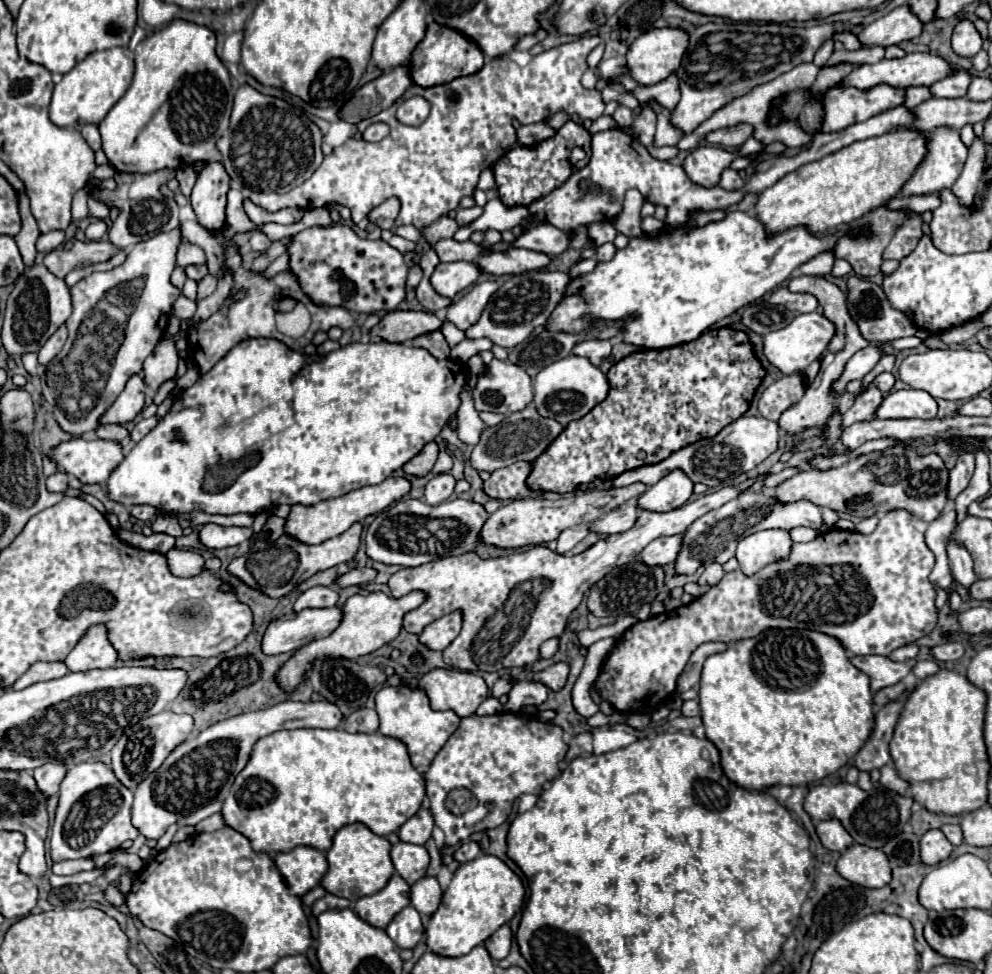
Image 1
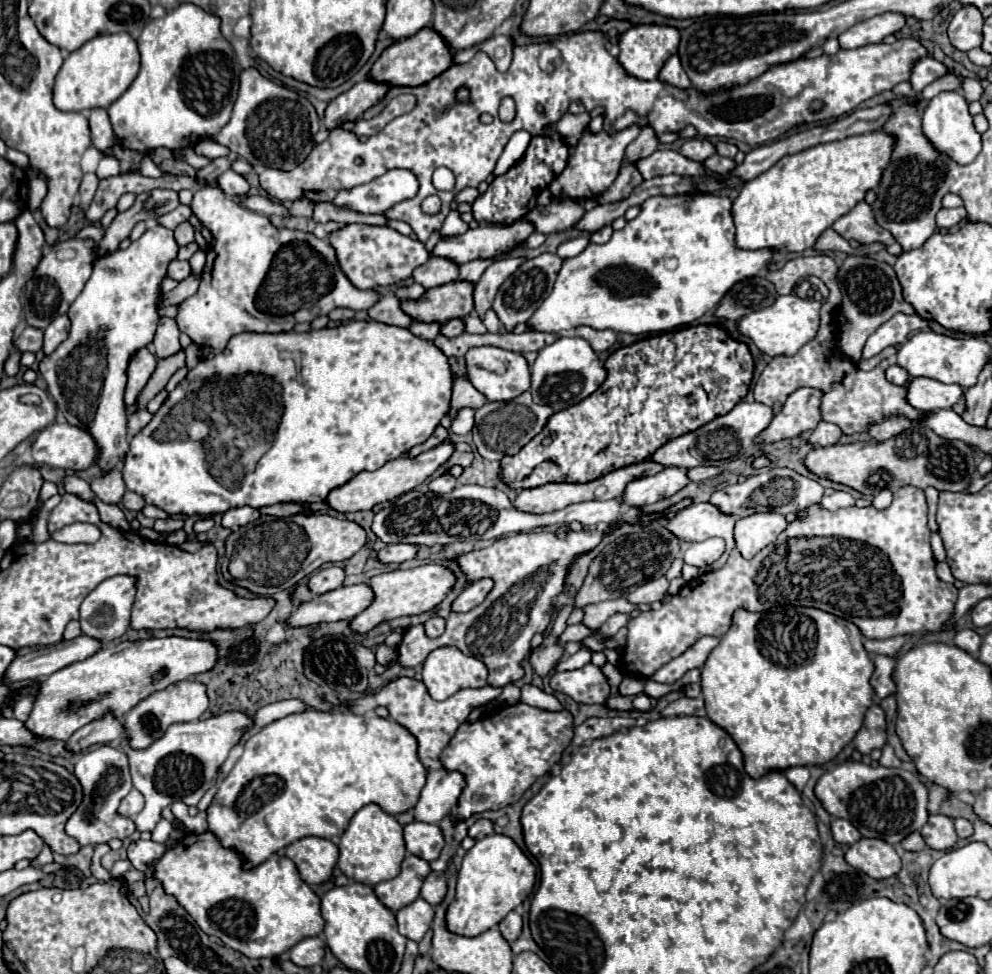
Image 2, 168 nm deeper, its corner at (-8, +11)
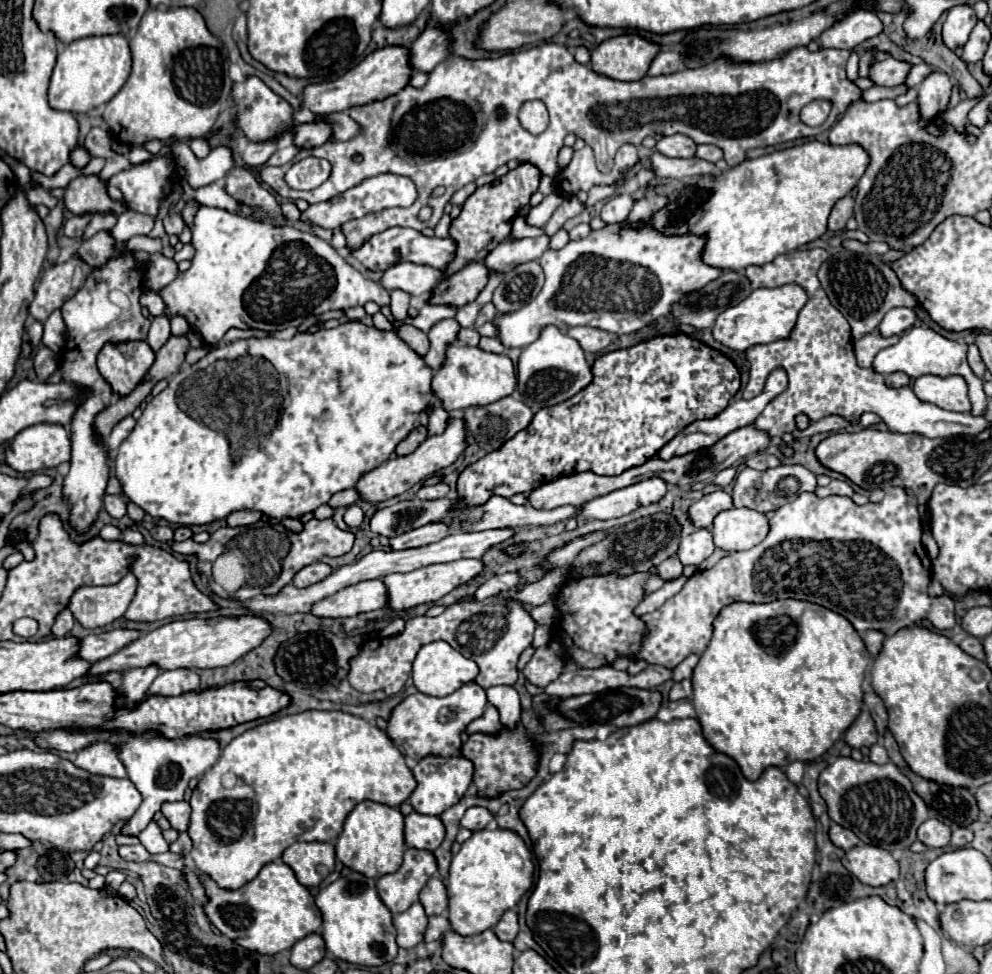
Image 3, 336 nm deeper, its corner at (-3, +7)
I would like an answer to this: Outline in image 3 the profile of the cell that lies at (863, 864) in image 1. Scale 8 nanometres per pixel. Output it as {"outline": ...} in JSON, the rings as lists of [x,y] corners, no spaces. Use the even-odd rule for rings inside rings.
{"outline":[[[856,845],[842,857],[842,865],[864,885],[880,887],[898,877],[898,861],[890,851],[874,845]]]}

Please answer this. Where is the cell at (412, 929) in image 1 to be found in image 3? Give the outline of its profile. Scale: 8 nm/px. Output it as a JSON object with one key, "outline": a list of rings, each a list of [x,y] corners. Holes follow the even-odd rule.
{"outline":[[[420,903],[410,905],[404,913],[394,915],[394,927],[396,927],[396,943],[404,949],[416,947],[424,939],[428,917],[424,913],[424,907]]]}

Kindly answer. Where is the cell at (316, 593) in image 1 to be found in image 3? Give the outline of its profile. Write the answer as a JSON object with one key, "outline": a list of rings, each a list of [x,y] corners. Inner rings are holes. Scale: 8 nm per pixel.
{"outline":[[[316,563],[316,565],[308,565],[304,569],[300,569],[300,573],[296,573],[294,577],[294,585],[296,587],[308,587],[308,585],[314,585],[314,583],[320,583],[324,577],[332,575],[332,569],[330,565],[326,563]]]}

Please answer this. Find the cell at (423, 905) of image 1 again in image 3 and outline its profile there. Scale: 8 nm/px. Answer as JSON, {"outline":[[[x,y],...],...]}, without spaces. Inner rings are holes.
{"outline":[[[438,875],[430,877],[428,883],[422,887],[420,903],[424,905],[426,915],[440,915],[446,909],[446,905],[448,905],[446,887],[444,887],[444,883],[442,883],[442,879]]]}

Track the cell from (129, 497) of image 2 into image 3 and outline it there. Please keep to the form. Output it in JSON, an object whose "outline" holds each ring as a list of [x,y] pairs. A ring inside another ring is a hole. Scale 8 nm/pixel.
{"outline":[[[106,495],[104,497],[104,507],[112,517],[124,517],[126,515],[126,503],[128,503],[128,499],[122,495]]]}

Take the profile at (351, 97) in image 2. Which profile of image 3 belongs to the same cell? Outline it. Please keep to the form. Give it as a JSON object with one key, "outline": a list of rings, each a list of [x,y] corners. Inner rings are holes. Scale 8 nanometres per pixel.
{"outline":[[[320,119],[320,121],[312,121],[312,123],[298,125],[294,143],[296,143],[298,147],[310,149],[310,147],[320,147],[320,145],[324,145],[330,137],[332,137],[332,123]]]}

